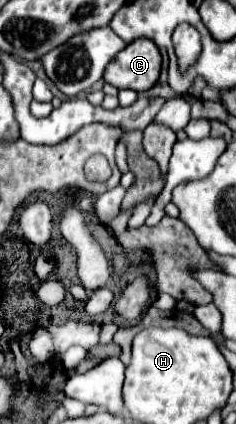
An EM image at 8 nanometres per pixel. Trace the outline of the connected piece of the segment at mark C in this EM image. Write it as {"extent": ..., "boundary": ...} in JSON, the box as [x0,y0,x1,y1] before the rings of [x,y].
{"extent":[104,37,162,91],"boundary":[[[140,37],[128,43],[114,61],[106,67],[104,81],[118,89],[134,89],[146,91],[150,89],[158,77],[162,67],[162,55],[154,41]]]}

